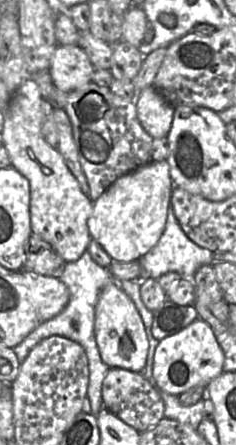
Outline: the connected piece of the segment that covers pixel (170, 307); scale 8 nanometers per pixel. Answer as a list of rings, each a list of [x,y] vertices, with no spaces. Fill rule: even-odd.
[[[168,298],[153,314],[152,334],[158,341],[177,334],[198,318],[195,306],[178,305]]]

